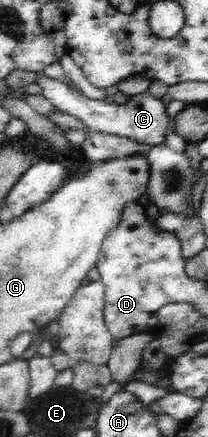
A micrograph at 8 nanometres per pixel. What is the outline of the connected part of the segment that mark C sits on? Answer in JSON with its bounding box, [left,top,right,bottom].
[35,72,172,145]

